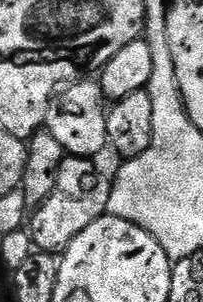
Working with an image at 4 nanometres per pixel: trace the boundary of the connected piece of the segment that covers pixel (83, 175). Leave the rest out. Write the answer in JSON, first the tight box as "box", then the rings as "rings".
{"box":[29,156,112,254],"rings":[[[64,156],[57,171],[57,187],[53,187],[49,199],[42,201],[29,217],[31,244],[38,252],[62,254],[89,223],[107,213],[112,178],[106,177],[94,164],[91,159]]]}

